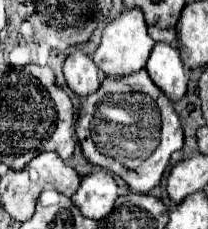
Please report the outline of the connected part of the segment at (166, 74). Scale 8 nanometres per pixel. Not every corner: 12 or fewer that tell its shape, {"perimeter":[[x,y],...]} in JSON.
{"perimeter":[[157,42],[147,72],[169,100],[185,96],[189,78],[177,48]]}

